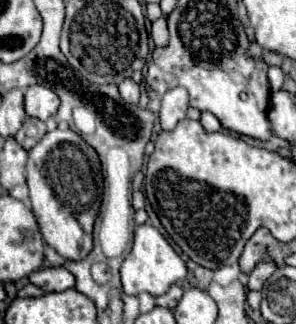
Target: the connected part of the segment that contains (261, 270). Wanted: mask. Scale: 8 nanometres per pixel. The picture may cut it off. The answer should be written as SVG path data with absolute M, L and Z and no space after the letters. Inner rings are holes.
M258 263L256 269L250 273L250 281L248 281L248 289L256 289L260 291L264 281L276 271L276 267L272 267L272 263Z

